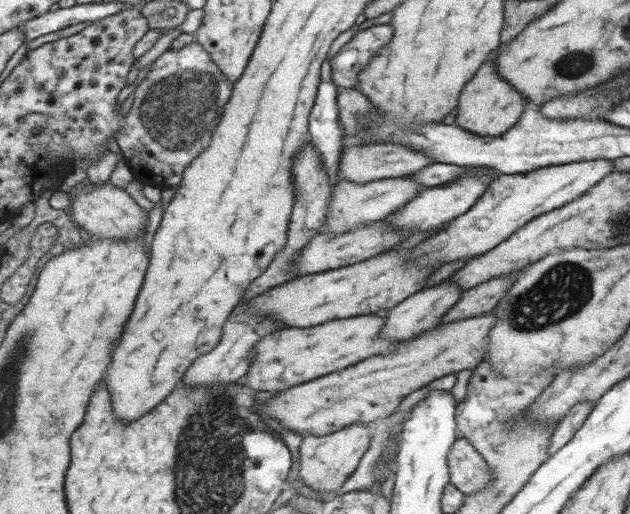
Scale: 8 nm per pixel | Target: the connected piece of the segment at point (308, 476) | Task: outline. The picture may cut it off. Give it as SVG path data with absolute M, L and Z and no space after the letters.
M353 423L328 435L303 436L298 448L300 461L297 480L302 480L303 485L309 486L320 495L323 493L326 496L327 492L331 494L337 490L368 449L371 429L372 427L366 423Z

